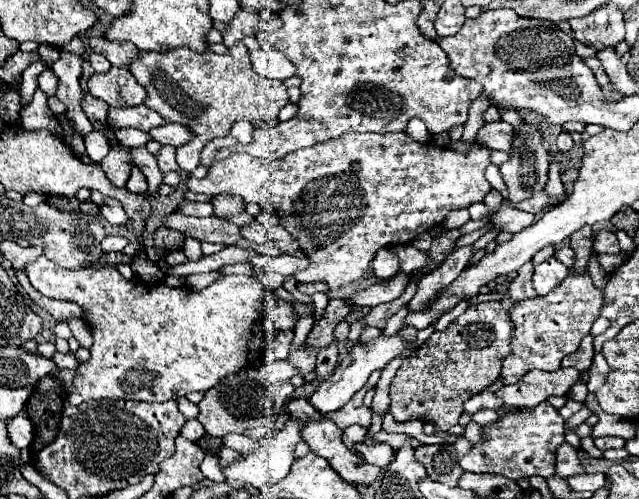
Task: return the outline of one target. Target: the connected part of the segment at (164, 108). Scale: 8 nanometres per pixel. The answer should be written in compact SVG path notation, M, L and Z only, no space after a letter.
M242 42L234 48L230 48L228 54L224 54L224 56L218 56L212 52L210 54L194 54L188 48L174 48L168 52L142 52L140 58L136 62L132 62L130 72L134 74L138 84L142 84L148 90L148 98L144 102L148 108L156 110L168 122L186 124L194 132L194 138L188 144L176 148L176 160L178 160L180 168L186 172L196 170L196 166L200 162L200 150L204 148L204 144L212 138L226 136L234 122L238 122L238 120L246 120L246 122L276 120L280 108L284 108L288 104L288 88L284 86L284 82L266 80L260 74L256 74L252 70L250 54Z

